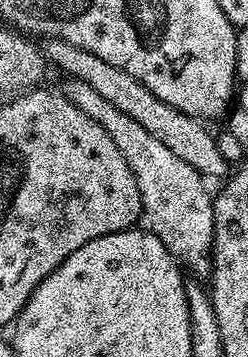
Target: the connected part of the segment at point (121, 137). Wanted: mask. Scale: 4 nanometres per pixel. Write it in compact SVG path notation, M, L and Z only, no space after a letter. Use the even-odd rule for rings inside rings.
M71 78L63 82L65 84L62 92L69 102L78 106L82 114L94 118L94 122L98 122L98 126L102 126L102 130L106 130L106 134L114 138L114 144L118 146L118 150L122 150L122 158L126 158L138 182L138 190L142 194L143 223L193 277L211 277L214 196L211 191L208 193L208 188L204 185L207 184L205 177L201 176L198 170L194 170L190 162L182 162L182 158L178 158L178 154L174 154L170 146L162 146L162 142L158 142L158 138L154 138L154 134L150 134L146 126L134 122L130 114L122 114L122 110L118 110L114 102L102 98L102 94L94 90L94 86Z

